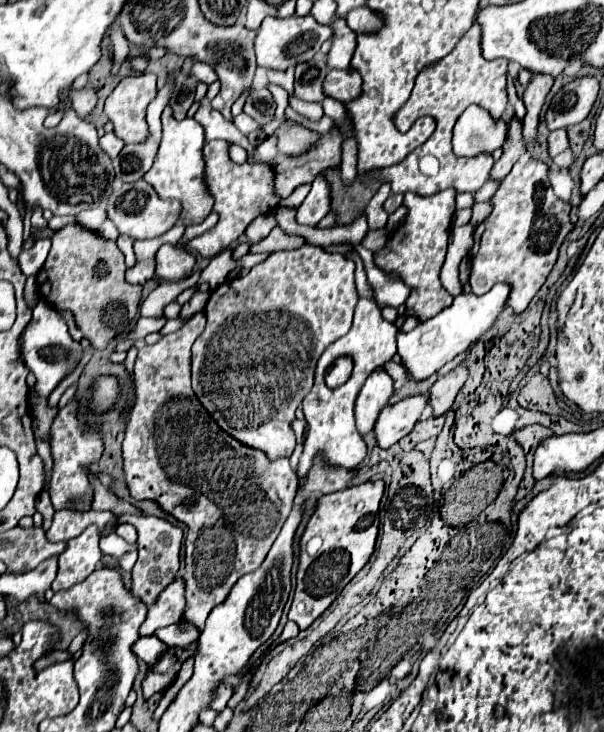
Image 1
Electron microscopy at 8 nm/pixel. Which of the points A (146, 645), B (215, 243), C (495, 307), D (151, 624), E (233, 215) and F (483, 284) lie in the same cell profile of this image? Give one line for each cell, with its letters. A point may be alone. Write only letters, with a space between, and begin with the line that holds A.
A
B E
C
D
F

